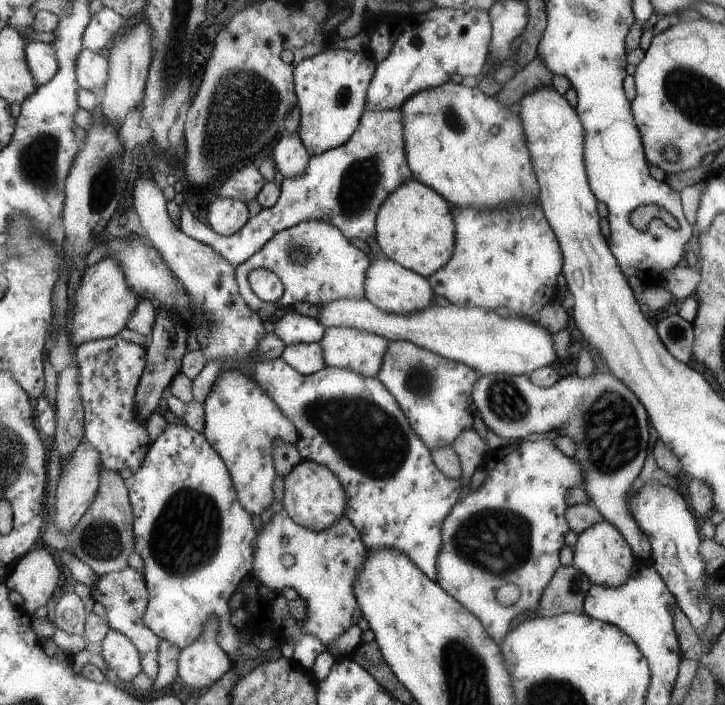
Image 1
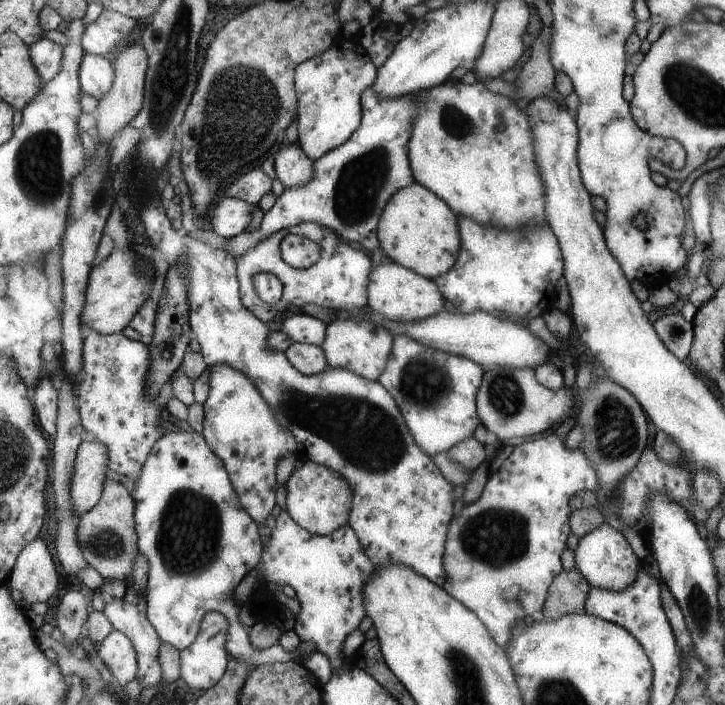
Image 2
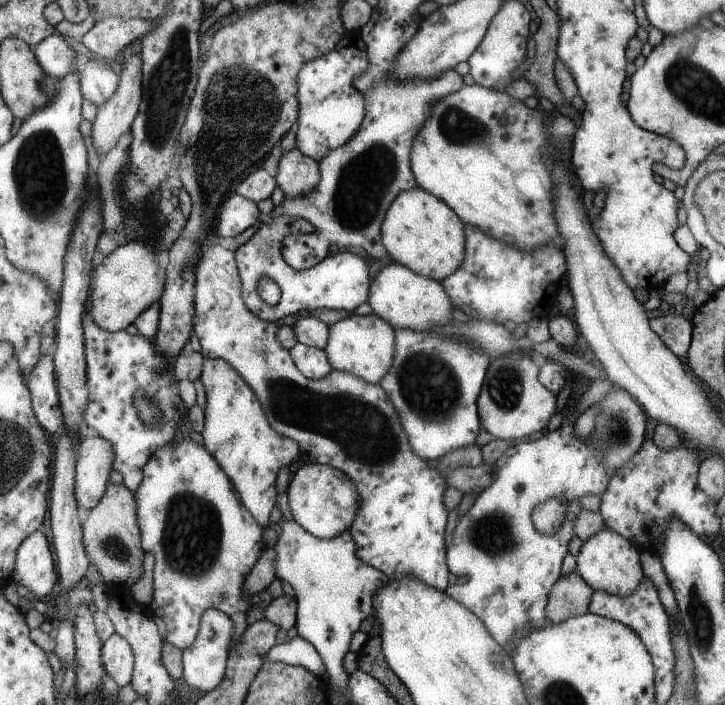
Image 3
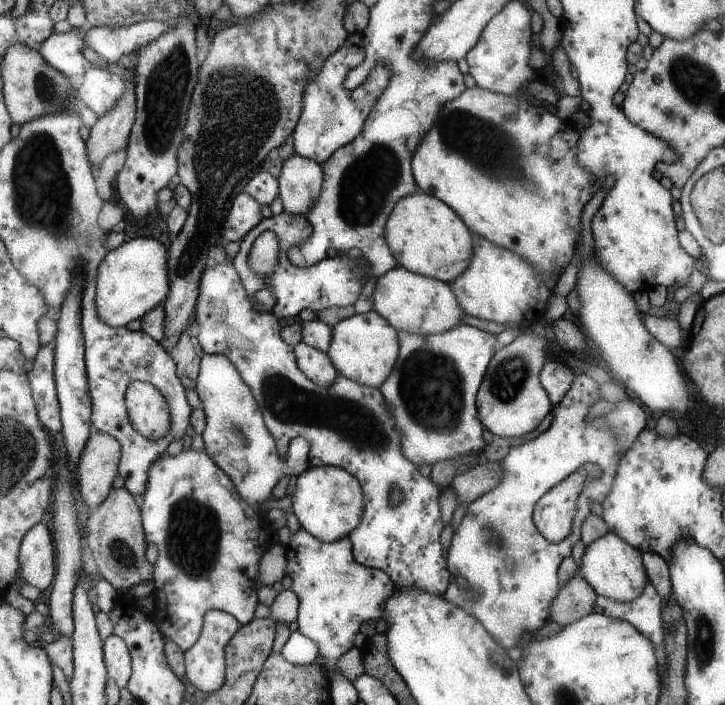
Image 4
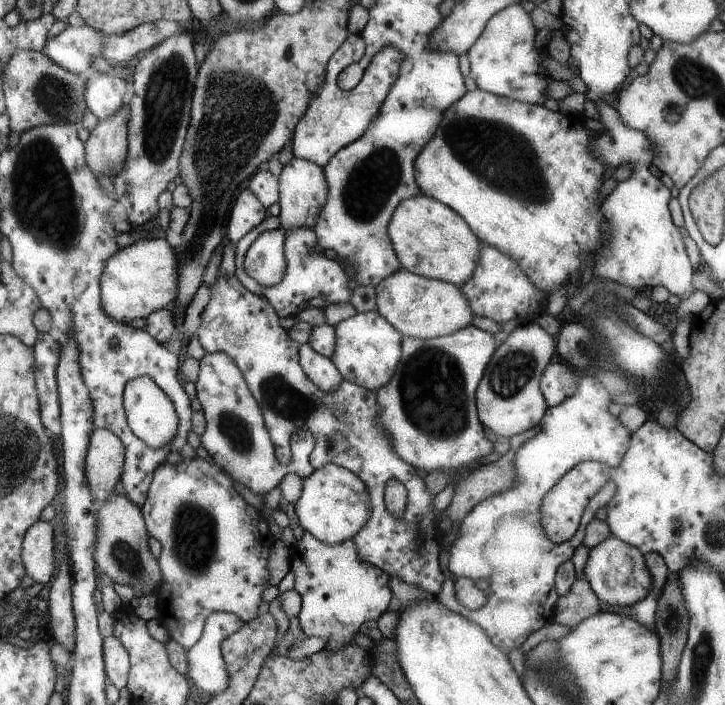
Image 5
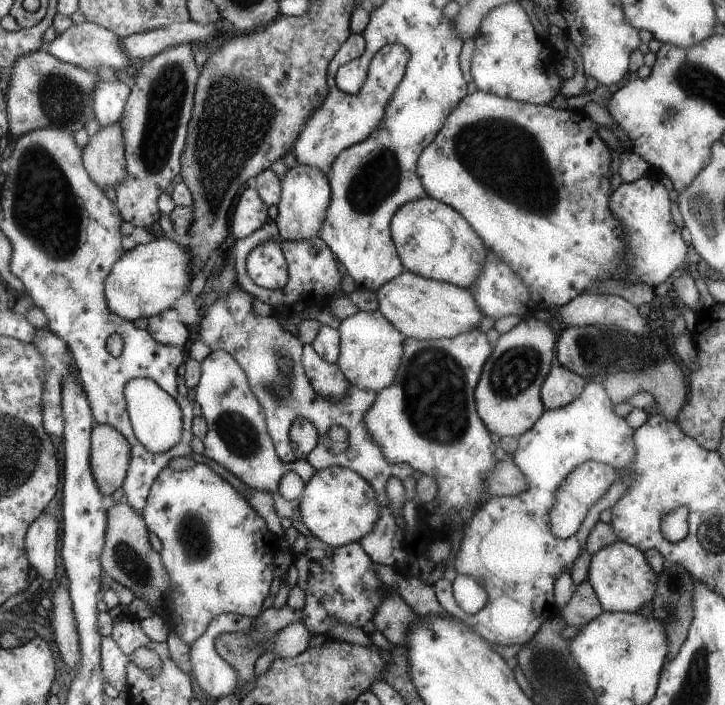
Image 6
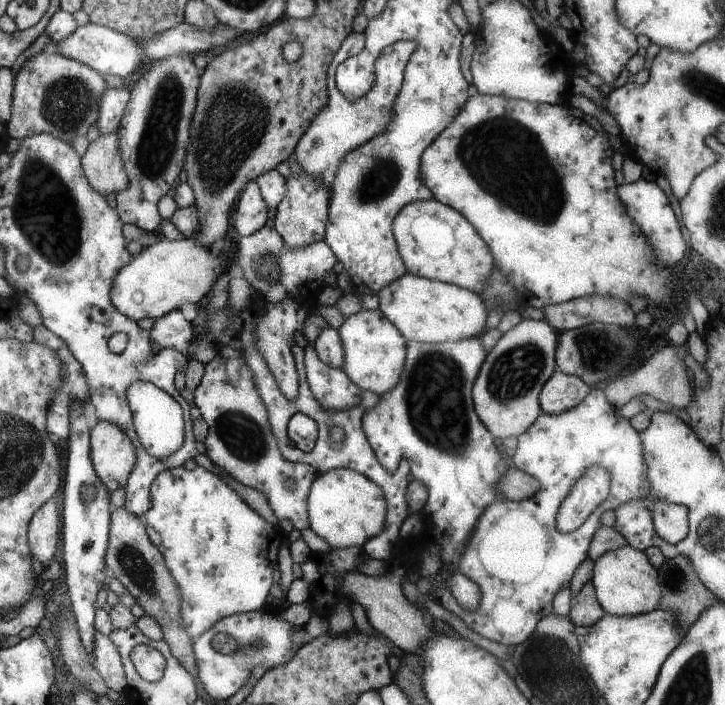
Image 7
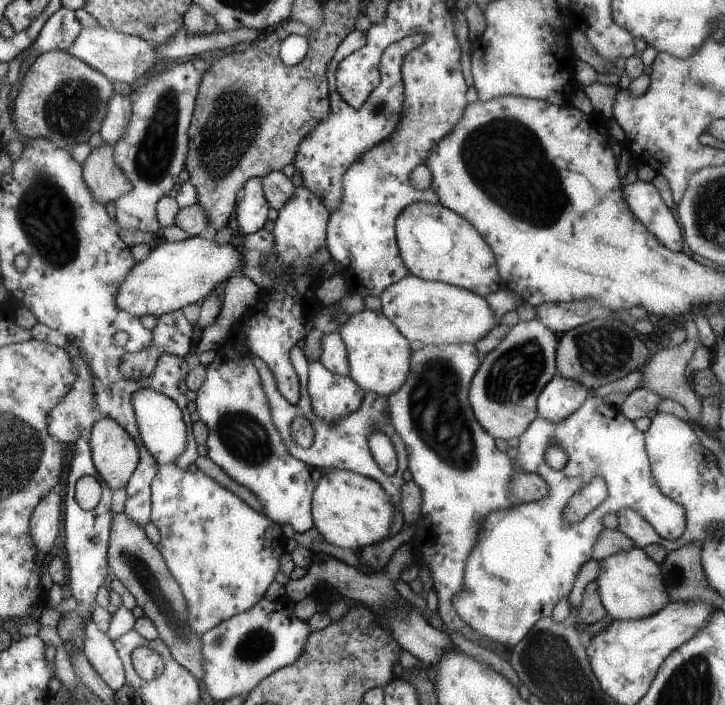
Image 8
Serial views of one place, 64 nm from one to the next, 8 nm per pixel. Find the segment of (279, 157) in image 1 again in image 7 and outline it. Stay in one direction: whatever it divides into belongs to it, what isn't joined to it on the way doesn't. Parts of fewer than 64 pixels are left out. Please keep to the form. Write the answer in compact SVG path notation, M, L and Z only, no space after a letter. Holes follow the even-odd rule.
M303 170L301 174L291 174L287 178L285 200L277 208L275 228L285 238L287 246L305 248L309 244L325 240L325 220L327 220L327 202L331 202L331 190L325 186L325 180Z

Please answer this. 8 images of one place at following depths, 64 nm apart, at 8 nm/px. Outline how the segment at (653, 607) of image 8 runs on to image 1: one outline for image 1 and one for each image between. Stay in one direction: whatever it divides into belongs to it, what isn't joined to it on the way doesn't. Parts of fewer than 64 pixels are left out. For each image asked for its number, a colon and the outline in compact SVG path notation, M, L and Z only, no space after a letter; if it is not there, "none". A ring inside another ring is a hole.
1: M599 520L589 528L585 528L581 534L577 534L573 546L573 566L581 570L591 584L609 586L609 588L625 586L625 578L629 578L629 574L633 572L633 562L635 556L633 550L629 548L629 542L625 540L625 536L621 536L621 532L617 532L613 524Z
2: M607 522L593 528L585 536L581 536L573 554L575 554L575 558L573 558L575 560L575 570L593 588L621 592L621 590L625 590L625 586L633 586L633 582L637 582L637 574L639 574L637 554L629 546L629 540L625 540L625 536L617 528L609 526Z
3: M601 528L599 532L591 534L579 548L575 556L575 572L579 578L591 588L599 592L607 592L613 596L629 596L637 586L641 586L645 574L641 568L641 554L639 550L625 540L625 536L619 536L617 532L609 528Z
4: M607 532L599 540L589 542L577 566L577 574L593 588L595 596L605 596L619 602L633 602L633 598L641 598L641 590L645 590L645 586L649 584L643 554L613 532Z
5: M615 536L607 538L607 542L601 542L589 550L589 560L585 564L583 578L589 582L599 602L611 608L631 608L653 590L653 576L645 566L643 552Z
6: M611 542L591 556L587 582L591 584L603 612L637 614L645 602L653 602L657 596L657 576L653 574L653 568L649 568L645 554L625 542Z
7: M629 546L607 550L599 558L595 558L591 568L591 584L595 588L595 596L601 610L611 616L649 614L661 604L659 570L653 568L653 564L649 564L645 552L633 550Z

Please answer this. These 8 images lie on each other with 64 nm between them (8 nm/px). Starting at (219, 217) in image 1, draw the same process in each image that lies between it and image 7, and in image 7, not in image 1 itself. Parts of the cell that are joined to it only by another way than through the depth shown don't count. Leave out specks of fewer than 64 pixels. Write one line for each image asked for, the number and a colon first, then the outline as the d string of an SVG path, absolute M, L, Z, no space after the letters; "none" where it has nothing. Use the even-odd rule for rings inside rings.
2: M221 198L209 216L209 222L217 236L221 238L235 238L243 230L249 228L253 220L253 206L239 200L239 198Z
3: M231 196L221 204L217 234L221 238L235 238L251 228L259 218L263 220L263 214L253 200L247 200L243 196Z
4: M247 192L237 194L225 216L223 238L227 242L243 240L263 220L261 212L261 204L253 196L249 196Z
5: M245 190L237 202L235 208L231 208L229 226L227 226L227 240L237 244L243 236L247 236L253 228L257 228L263 220L267 220L267 208L261 204L261 200L251 192Z
6: M251 184L251 188L247 188L241 194L237 208L233 208L233 212L231 212L233 238L235 240L249 238L253 232L257 232L261 226L265 226L265 222L269 222L267 210L269 210L267 204L261 200L257 188Z
7: M253 180L241 194L241 200L233 212L233 228L241 238L249 238L265 228L267 224L267 210L269 204L265 202L265 196L261 194L259 184Z

